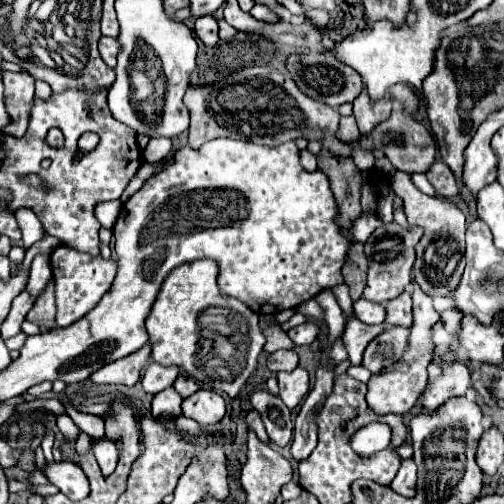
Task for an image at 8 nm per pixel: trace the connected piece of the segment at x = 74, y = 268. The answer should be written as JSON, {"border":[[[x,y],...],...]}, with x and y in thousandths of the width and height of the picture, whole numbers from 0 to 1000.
{"border":[[[117,486],[101,502],[101,530],[105,530],[105,554],[109,554],[109,593],[113,593],[113,645],[133,649],[149,637],[157,637],[165,625],[173,625],[212,581],[228,554],[228,518],[208,518],[204,510],[177,510],[157,506],[133,486]]]}

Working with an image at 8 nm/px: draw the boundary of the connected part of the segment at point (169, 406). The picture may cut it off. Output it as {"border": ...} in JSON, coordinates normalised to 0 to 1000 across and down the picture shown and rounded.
{"border":[[[331,768],[304,788],[300,819],[312,835],[335,835],[335,831],[359,823],[359,796],[363,792],[355,788],[355,780],[343,768]]]}

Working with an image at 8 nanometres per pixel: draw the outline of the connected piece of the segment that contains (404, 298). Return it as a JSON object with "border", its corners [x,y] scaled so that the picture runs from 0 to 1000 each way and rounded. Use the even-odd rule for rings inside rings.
{"border":[[[800,577],[792,589],[772,593],[764,601],[764,641],[768,645],[796,645],[796,649],[815,649],[819,641],[819,609],[815,609],[815,585],[808,577]]]}

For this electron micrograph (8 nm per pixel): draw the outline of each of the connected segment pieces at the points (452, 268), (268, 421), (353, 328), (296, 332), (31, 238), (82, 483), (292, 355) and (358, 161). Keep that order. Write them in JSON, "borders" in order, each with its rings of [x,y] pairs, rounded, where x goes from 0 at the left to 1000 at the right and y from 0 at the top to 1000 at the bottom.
{"borders":[[[[788,339],[776,355],[784,387],[800,395],[804,407],[804,427],[815,446],[835,446],[843,454],[835,478],[827,482],[827,518],[819,526],[819,550],[835,565],[847,585],[887,585],[899,577],[919,546],[919,498],[923,498],[923,454],[927,454],[927,435],[923,427],[887,395],[875,391],[855,391],[835,383],[812,355],[808,343]]],[[[522,772],[506,776],[494,788],[494,796],[498,796],[498,808],[506,815],[514,815],[518,835],[522,835],[538,875],[558,887],[569,883],[581,867],[581,835],[577,835],[573,808],[550,784],[538,784]]],[[[685,625],[685,657],[677,665],[677,677],[681,677],[681,688],[688,692],[696,724],[716,724],[716,704],[728,681],[760,653],[764,645],[728,645],[728,641],[716,641],[704,625]]],[[[605,637],[601,645],[573,653],[569,665],[577,669],[577,677],[585,685],[617,685],[625,677],[625,669],[633,665],[633,645],[621,641],[621,637]]],[[[58,411],[34,415],[34,419],[30,419],[30,431],[34,431],[34,442],[38,442],[42,462],[46,462],[46,490],[58,494],[65,482],[73,482],[73,478],[85,470],[81,438],[77,438],[77,431],[69,427],[69,419],[58,415]]],[[[109,915],[93,919],[89,927],[89,946],[117,966],[121,978],[129,978],[141,994],[161,994],[177,982],[177,950],[165,938],[165,931],[141,915]]],[[[546,696],[534,704],[530,712],[530,728],[534,736],[542,740],[554,740],[554,736],[577,736],[585,732],[593,720],[593,708],[585,696]]],[[[704,292],[704,319],[700,319],[700,323],[704,323],[716,339],[720,339],[720,335],[736,335],[740,323],[744,323],[744,312],[740,312],[736,304]]]]}

